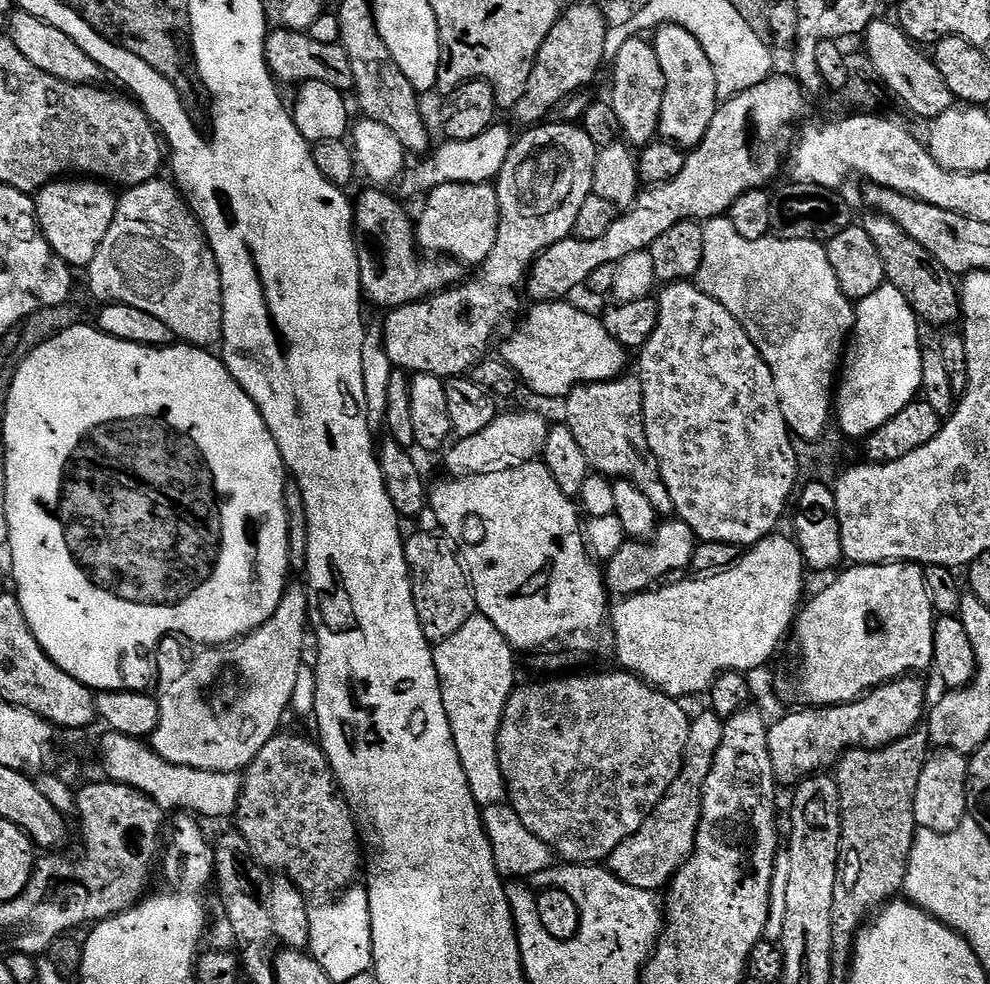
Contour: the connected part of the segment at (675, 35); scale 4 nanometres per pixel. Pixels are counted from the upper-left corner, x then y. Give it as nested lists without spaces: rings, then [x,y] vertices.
[[[665,24],[655,29],[654,47],[658,54],[658,62],[662,62],[662,74],[666,78],[666,90],[662,98],[662,114],[660,115],[659,135],[663,139],[685,149],[697,148],[706,134],[710,130],[710,122],[714,118],[718,107],[718,86],[716,85],[716,71],[714,66],[710,66],[710,58],[706,58],[706,50],[686,30],[677,24]]]

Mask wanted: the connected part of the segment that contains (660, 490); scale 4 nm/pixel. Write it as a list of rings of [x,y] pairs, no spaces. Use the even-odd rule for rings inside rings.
[[[625,374],[616,380],[581,384],[567,396],[566,404],[568,429],[578,446],[582,446],[589,469],[601,476],[629,480],[650,498],[650,506],[654,506],[656,513],[664,518],[671,517],[670,490],[666,490],[662,482],[660,463],[654,458],[646,438],[644,395],[639,375]]]

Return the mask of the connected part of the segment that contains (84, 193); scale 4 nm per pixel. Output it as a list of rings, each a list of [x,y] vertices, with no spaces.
[[[61,178],[35,193],[36,217],[42,234],[52,252],[73,269],[87,269],[114,222],[118,196],[111,190],[107,183],[95,178]]]

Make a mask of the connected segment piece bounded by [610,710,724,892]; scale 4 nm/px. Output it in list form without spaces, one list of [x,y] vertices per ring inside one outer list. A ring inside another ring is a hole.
[[[705,710],[701,716],[693,715],[691,721],[690,738],[686,738],[684,768],[678,778],[674,778],[670,790],[664,795],[664,801],[646,818],[646,822],[642,822],[639,830],[626,838],[626,842],[622,842],[610,857],[610,867],[615,876],[622,878],[622,882],[638,886],[647,892],[663,889],[694,850],[706,774],[710,774],[714,754],[718,754],[718,746],[722,744],[724,720],[715,712]]]

